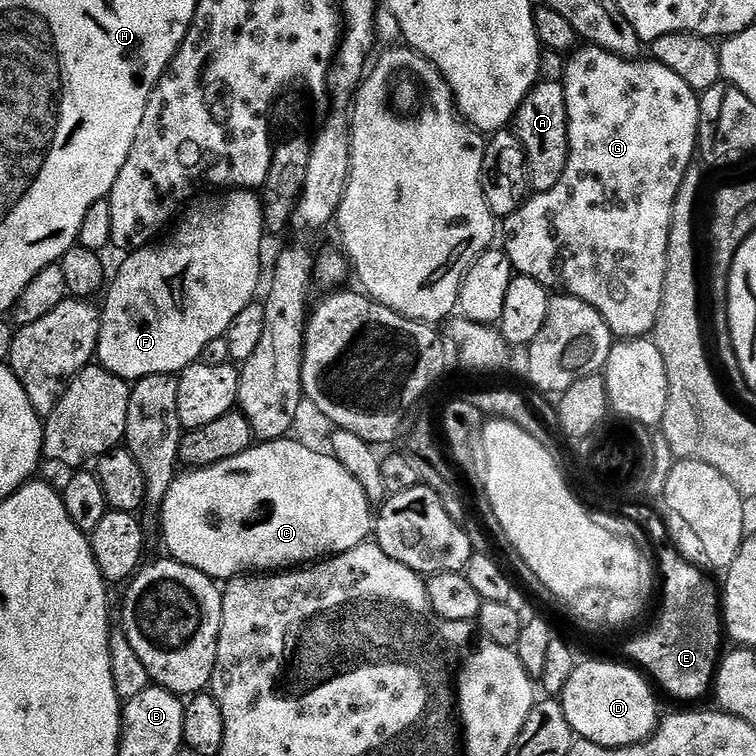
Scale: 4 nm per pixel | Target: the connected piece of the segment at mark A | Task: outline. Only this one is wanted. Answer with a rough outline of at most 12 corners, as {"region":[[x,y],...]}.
{"region":[[540,80],[514,117],[533,193],[568,165],[564,86]]}

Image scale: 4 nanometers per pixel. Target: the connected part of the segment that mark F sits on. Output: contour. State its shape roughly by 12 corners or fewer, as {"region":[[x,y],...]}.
{"region":[[261,197],[193,199],[129,251],[95,355],[183,372],[257,295]]}

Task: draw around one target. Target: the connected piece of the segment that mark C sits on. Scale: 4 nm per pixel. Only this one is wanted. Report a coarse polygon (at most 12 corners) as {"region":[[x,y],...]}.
{"region":[[293,438],[181,471],[171,559],[227,582],[365,543],[366,488]]}

